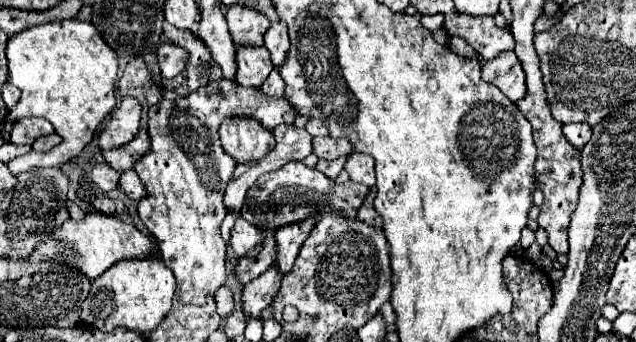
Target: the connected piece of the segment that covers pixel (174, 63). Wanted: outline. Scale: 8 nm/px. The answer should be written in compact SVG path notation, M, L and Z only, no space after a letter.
M163 44L157 50L159 54L159 68L161 68L161 78L173 78L179 72L185 70L187 60L189 60L189 52L181 46L175 44Z

